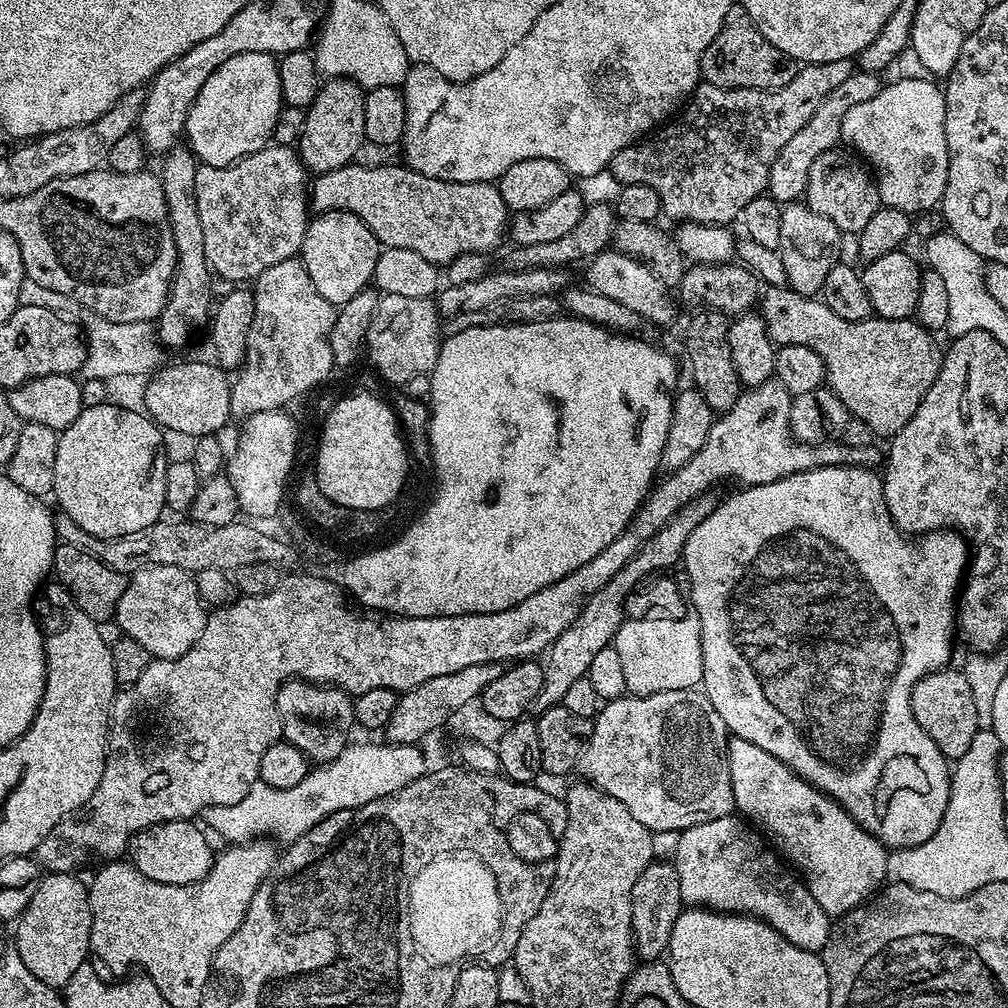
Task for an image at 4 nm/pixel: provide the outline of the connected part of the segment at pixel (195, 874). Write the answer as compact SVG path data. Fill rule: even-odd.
M171 820L155 824L134 834L132 841L128 844L127 859L138 870L142 870L146 878L154 882L166 882L167 884L198 882L206 878L210 870L214 859L214 848L205 829L199 823L197 824L192 820Z

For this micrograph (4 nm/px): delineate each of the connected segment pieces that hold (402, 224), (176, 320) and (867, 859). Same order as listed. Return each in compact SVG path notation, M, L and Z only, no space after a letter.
M353 162L342 166L338 170L330 170L329 172L319 173L311 181L310 184L310 208L313 213L319 214L322 212L349 212L358 218L362 218L362 222L366 222L366 226L370 226L370 230L374 233L377 240L380 241L384 248L402 247L405 250L414 250L420 254L426 261L437 265L447 266L452 260L458 258L459 255L467 252L478 252L483 254L490 253L491 248L496 248L500 244L500 239L505 239L506 229L510 224L510 213L506 202L502 202L502 194L499 187L495 183L483 180L482 182L450 182L449 180L439 180L438 178L430 178L423 176L414 171L413 168L396 164L376 164L371 168L368 164L360 164L361 162Z
M177 146L171 148L163 157L164 165L158 171L160 189L164 191L164 201L168 207L168 227L172 229L174 246L176 247L176 272L172 275L172 285L166 298L166 306L161 310L154 327L156 335L160 337L161 344L165 349L180 348L183 344L188 344L192 340L192 335L200 327L209 323L214 311L214 296L212 300L212 280L213 273L208 267L208 259L202 246L202 222L198 218L198 202L194 194L194 174L198 167L198 161L192 149L187 146Z
M732 736L728 742L728 765L730 766L730 786L734 792L734 808L747 823L755 826L770 841L771 847L799 875L805 886L814 894L814 902L826 910L830 918L839 918L854 908L859 908L885 883L886 862L889 849L874 838L838 801L829 798L825 792L819 792L814 785L806 783L796 776L774 754L766 754L762 746L746 742L746 738Z

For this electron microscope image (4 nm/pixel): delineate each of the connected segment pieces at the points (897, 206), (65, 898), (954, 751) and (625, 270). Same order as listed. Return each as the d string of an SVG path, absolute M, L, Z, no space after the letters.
M896 78L893 81L893 84L885 83L881 86L874 98L866 98L866 102L858 102L850 106L850 110L846 110L846 118L842 118L840 138L845 145L848 143L850 147L857 148L861 152L859 155L870 165L883 207L909 214L930 212L943 201L948 177L944 94L941 85L931 79Z
M50 872L41 875L38 890L30 898L30 906L14 924L18 955L26 970L46 986L63 990L90 956L90 902L88 884L71 872Z
M945 666L939 672L928 672L912 688L912 713L930 734L934 746L943 754L945 760L954 762L970 750L970 741L974 734L980 731L977 717L977 707L974 706L973 691L966 682L963 671L952 669L952 666Z
M605 249L592 257L587 263L587 287L605 297L612 298L621 305L630 308L641 319L658 326L668 326L676 318L676 308L669 294L669 287L661 282L653 272L632 256L622 255L613 249Z

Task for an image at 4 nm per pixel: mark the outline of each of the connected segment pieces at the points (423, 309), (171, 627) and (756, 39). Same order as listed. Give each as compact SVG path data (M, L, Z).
M399 294L381 295L376 305L376 313L368 327L366 356L372 359L374 367L384 380L396 386L403 386L415 376L427 376L438 362L442 343L442 317L433 301L424 298L406 298Z
M145 564L142 570L131 573L127 581L114 617L114 624L124 631L121 633L157 660L173 660L186 654L198 642L206 619L206 605L198 594L195 575L178 566Z
M739 6L726 14L722 30L718 30L700 63L701 77L719 88L784 88L786 82L796 77L797 71L797 61L782 54L778 46L770 46L770 42L762 38L762 30L754 26L750 14Z

